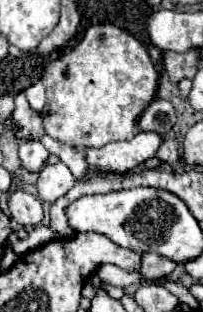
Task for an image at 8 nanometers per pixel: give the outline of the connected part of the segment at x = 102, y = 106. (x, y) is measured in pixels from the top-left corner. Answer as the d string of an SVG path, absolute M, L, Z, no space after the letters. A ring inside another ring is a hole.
M113 23L93 25L85 29L79 43L57 59L49 61L43 69L43 85L47 89L47 103L41 109L45 133L61 143L73 147L103 147L111 141L131 141L135 137L135 125L145 107L153 101L157 91L157 71L145 49L127 29Z

